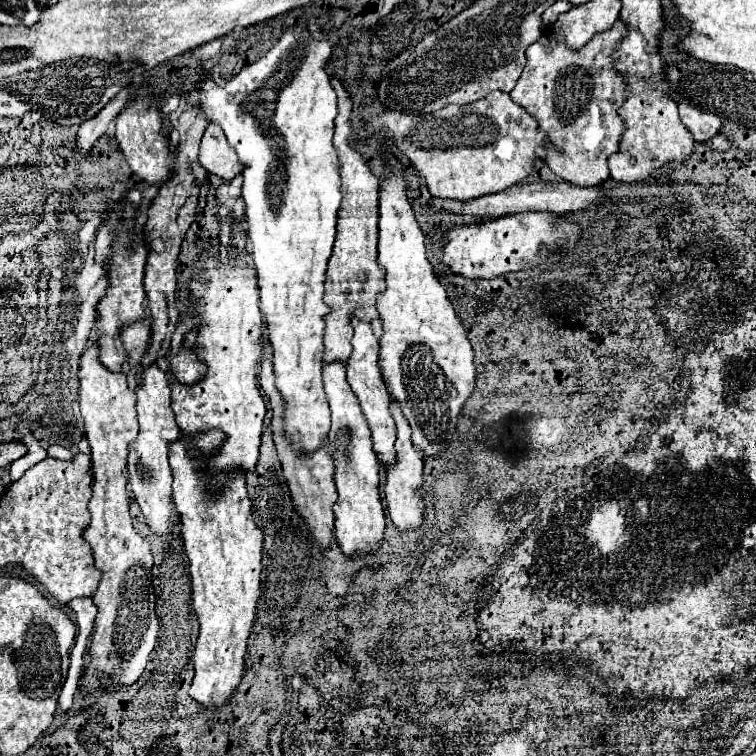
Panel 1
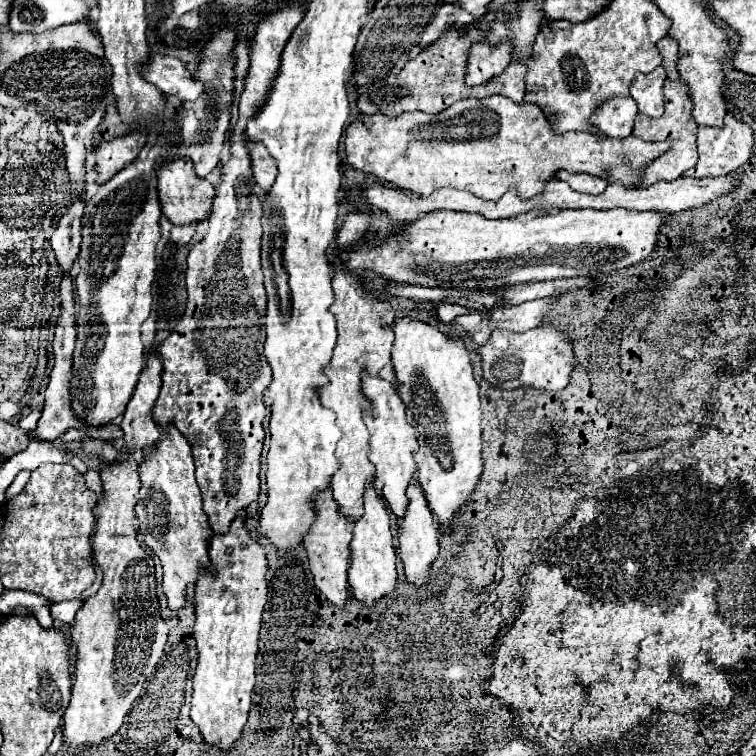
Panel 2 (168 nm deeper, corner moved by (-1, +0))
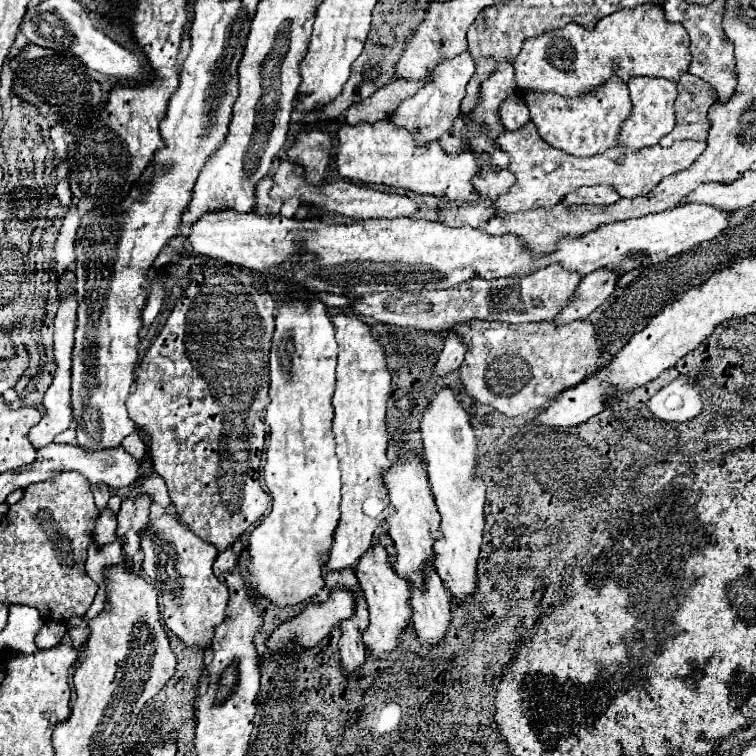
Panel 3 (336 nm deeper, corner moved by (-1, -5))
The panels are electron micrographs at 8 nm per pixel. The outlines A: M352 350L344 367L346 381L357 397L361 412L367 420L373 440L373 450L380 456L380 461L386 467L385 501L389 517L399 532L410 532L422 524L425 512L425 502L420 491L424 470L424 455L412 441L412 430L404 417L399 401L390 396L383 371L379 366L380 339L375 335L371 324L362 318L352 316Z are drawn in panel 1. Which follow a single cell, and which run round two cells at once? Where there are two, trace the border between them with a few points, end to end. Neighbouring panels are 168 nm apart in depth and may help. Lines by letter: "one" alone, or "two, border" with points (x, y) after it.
A: two, border (391, 397), (388, 403), (388, 410), (395, 428), (393, 443), (395, 456), (385, 466)

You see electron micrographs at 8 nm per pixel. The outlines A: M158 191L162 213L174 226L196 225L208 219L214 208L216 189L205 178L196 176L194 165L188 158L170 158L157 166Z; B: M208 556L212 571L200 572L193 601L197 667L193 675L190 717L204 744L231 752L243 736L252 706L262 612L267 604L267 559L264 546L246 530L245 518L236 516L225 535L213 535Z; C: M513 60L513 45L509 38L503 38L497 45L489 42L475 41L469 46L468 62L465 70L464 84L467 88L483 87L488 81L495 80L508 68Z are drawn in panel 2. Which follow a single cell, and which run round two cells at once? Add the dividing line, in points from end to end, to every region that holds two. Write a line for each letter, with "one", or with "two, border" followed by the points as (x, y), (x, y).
A: one
B: one
C: one

